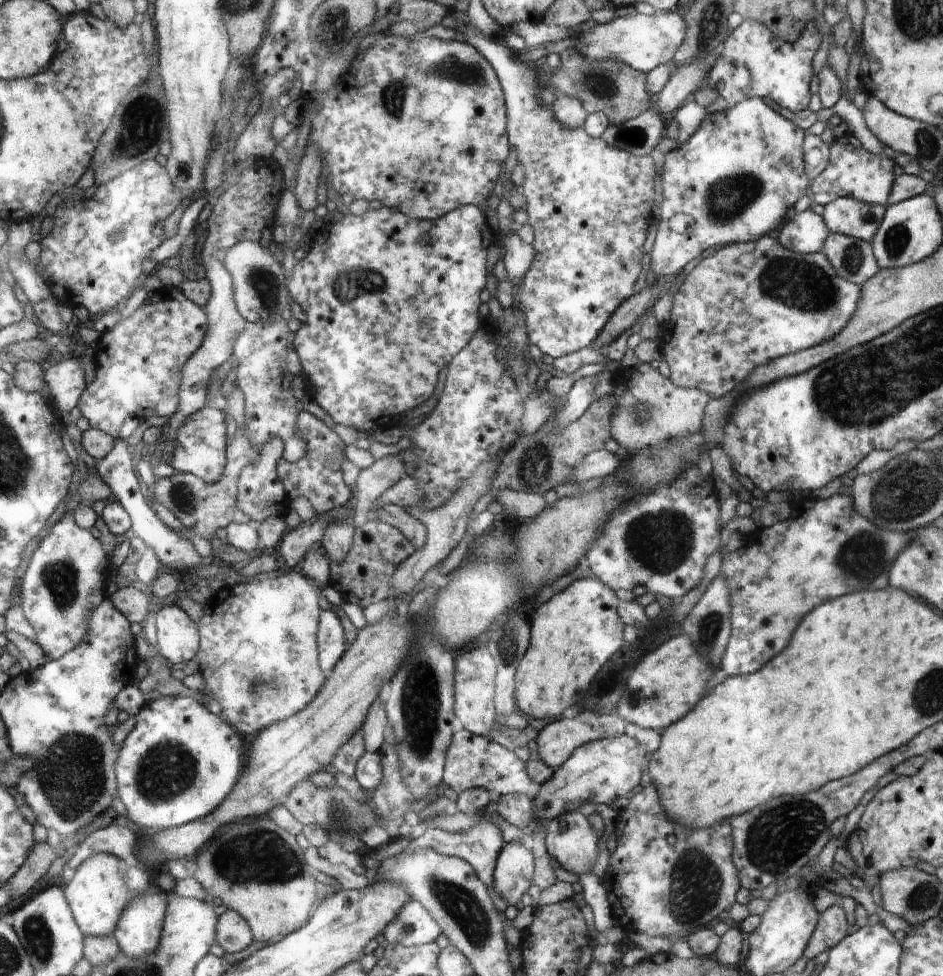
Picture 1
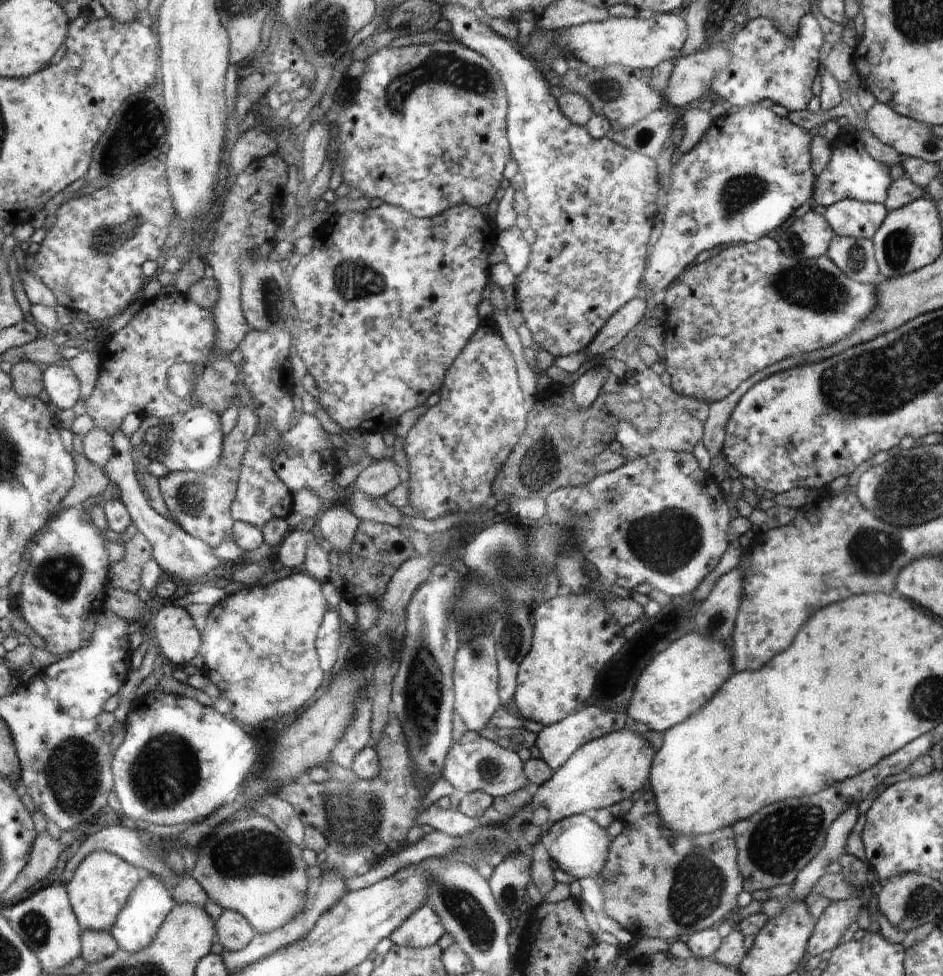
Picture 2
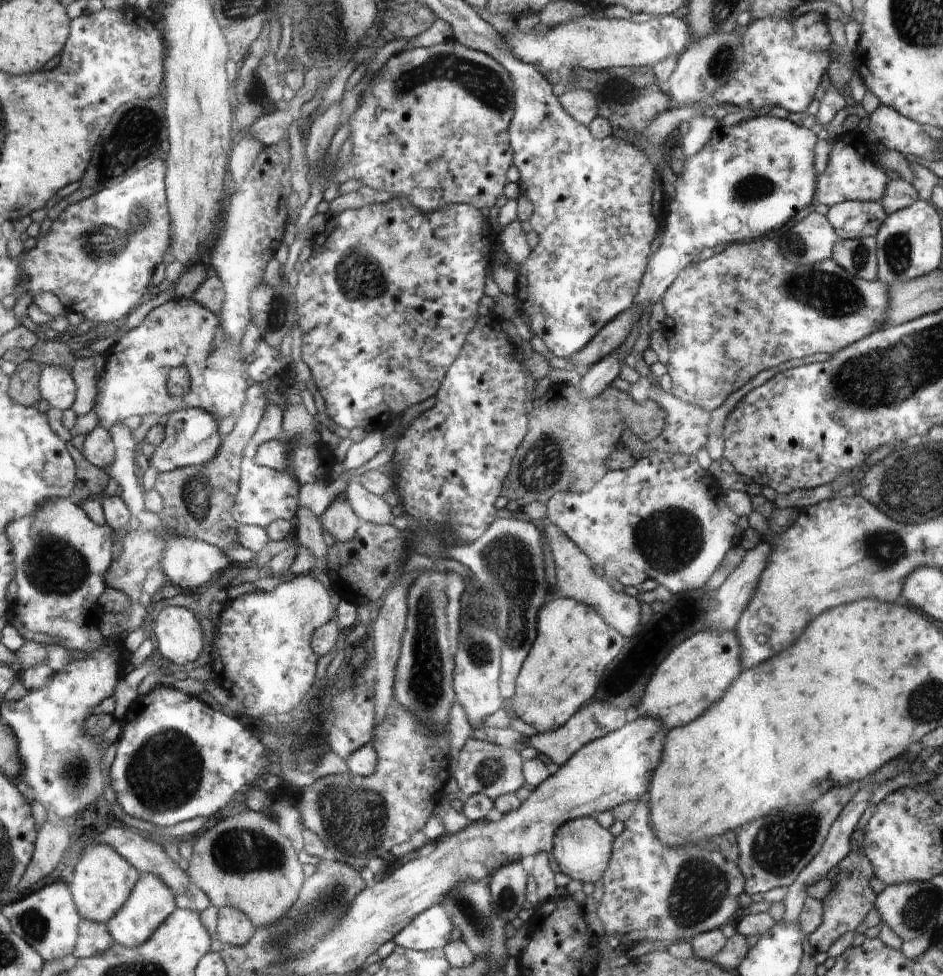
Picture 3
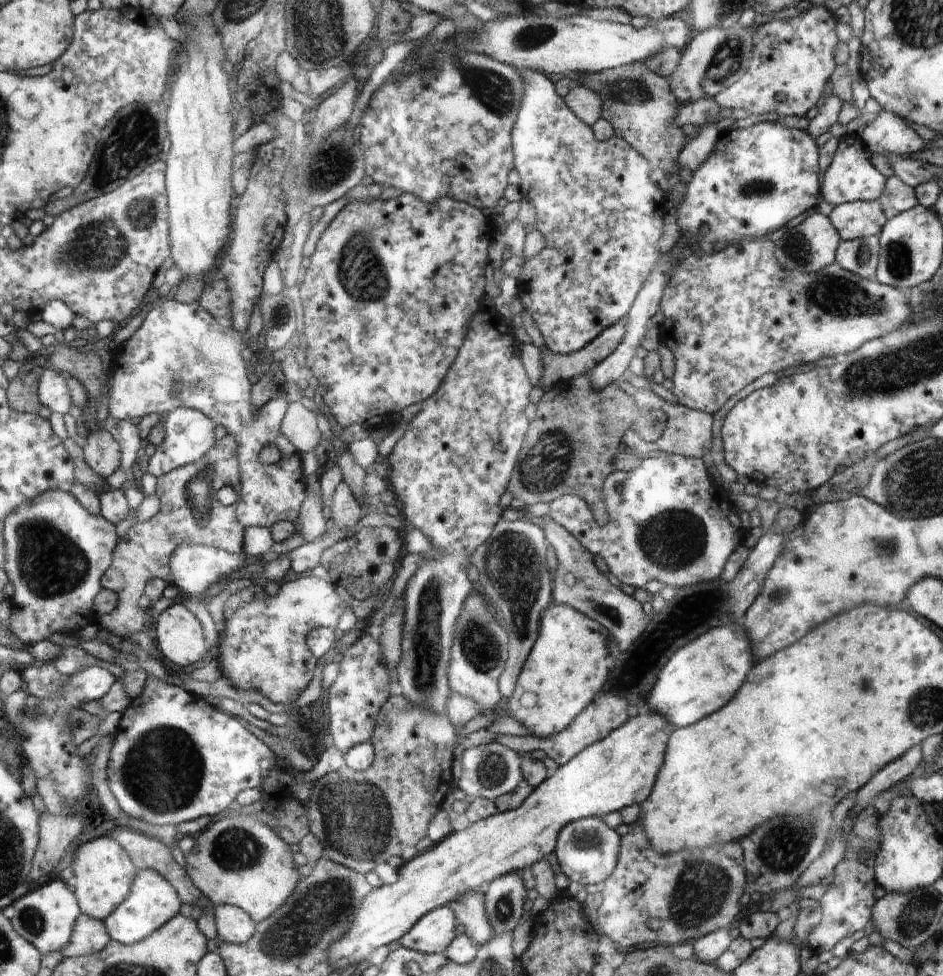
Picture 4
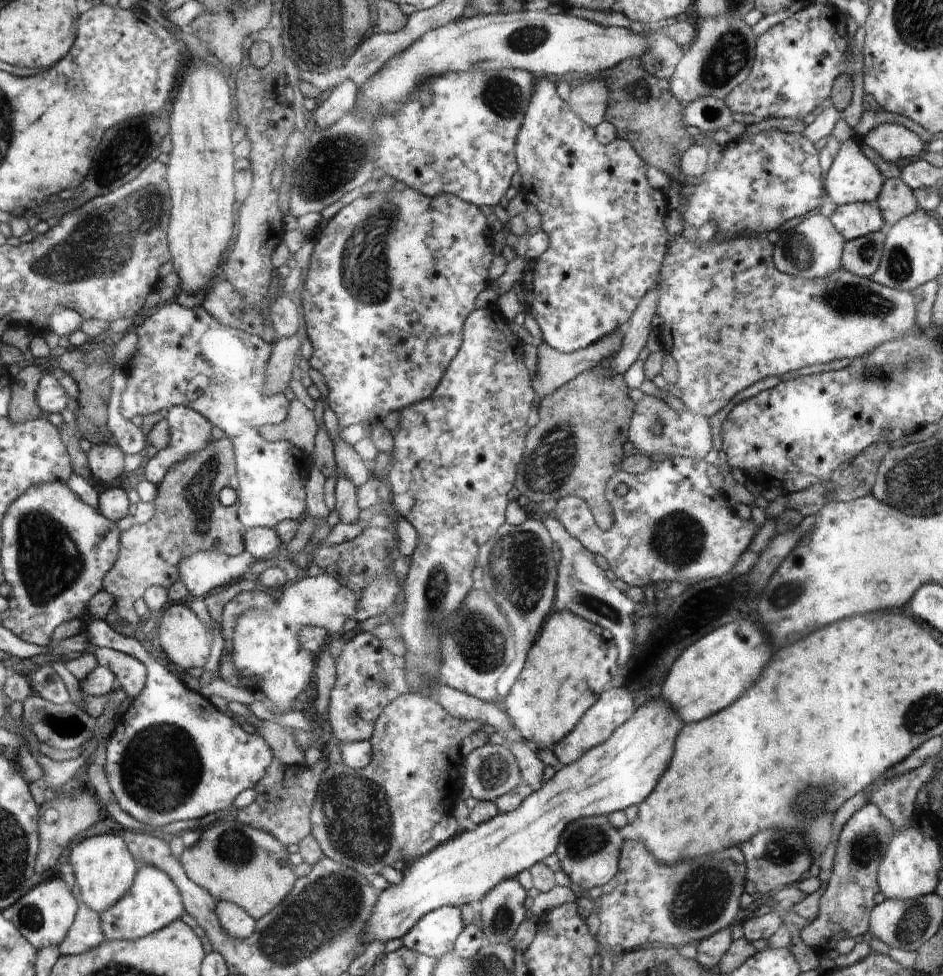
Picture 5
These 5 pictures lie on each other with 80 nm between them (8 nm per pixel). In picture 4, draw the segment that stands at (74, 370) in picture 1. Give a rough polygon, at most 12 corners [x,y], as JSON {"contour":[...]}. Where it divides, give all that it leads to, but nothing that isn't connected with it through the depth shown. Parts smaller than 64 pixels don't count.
{"contour":[[45,370],[40,401],[65,415],[72,404],[64,374]]}

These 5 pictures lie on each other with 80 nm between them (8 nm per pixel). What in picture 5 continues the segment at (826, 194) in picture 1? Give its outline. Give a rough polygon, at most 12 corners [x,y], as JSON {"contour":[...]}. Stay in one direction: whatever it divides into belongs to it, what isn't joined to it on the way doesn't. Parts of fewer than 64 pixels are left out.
{"contour":[[849,139],[826,173],[838,206],[876,201],[879,168]]}

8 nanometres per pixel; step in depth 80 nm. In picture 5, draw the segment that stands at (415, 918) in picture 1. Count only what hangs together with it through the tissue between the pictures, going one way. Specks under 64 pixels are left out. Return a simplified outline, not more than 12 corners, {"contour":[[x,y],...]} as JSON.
{"contour":[[442,906],[405,935],[404,947],[433,958],[465,931],[460,909]]}

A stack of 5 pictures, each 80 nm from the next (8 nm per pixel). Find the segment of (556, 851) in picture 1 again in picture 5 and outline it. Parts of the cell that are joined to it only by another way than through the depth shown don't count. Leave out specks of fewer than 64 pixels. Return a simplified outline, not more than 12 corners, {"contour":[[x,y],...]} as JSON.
{"contour":[[607,816],[572,822],[556,856],[584,890],[620,872],[625,840]]}

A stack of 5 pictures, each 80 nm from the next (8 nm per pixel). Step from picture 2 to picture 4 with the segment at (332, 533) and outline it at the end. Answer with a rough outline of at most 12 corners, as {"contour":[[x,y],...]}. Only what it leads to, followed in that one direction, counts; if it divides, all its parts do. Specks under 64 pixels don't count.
{"contour":[[343,481],[334,492],[331,519],[356,528],[363,517],[358,500]]}

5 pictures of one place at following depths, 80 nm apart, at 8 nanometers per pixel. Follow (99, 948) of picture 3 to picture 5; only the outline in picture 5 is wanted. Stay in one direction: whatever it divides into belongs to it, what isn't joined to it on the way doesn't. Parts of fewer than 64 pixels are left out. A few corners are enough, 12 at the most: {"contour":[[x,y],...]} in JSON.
{"contour":[[80,890],[61,955],[82,955],[106,940],[99,914],[82,902]]}

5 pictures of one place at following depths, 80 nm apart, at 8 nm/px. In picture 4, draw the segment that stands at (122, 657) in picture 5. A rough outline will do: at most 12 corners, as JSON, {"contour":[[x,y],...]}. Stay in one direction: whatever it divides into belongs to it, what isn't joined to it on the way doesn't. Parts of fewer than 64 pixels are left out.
{"contour":[[48,490],[5,521],[14,584],[8,630],[52,634],[122,670],[147,673],[82,638],[110,569],[115,526]]}

